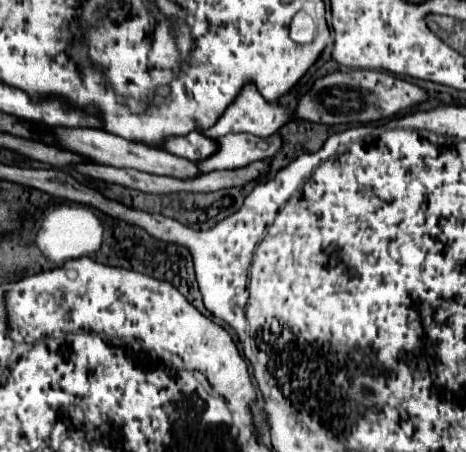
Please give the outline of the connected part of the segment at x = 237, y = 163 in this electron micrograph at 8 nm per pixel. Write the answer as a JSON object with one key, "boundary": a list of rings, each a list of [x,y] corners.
{"boundary":[[[225,134],[217,138],[217,152],[209,158],[195,162],[199,174],[209,174],[215,170],[239,170],[253,162],[271,158],[281,148],[281,136],[275,134],[267,140],[253,134]]]}

